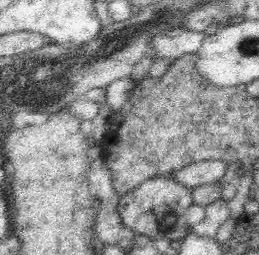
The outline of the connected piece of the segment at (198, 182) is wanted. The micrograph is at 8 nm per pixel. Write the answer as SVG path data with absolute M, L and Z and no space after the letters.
M202 160L186 165L177 171L172 171L172 179L178 181L178 185L182 185L190 190L205 186L208 184L216 184L223 178L228 164L221 160Z

